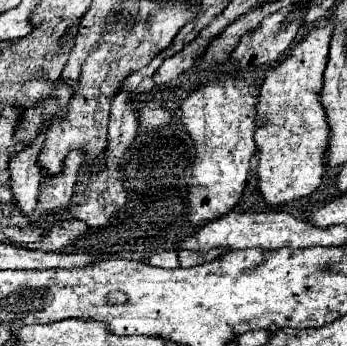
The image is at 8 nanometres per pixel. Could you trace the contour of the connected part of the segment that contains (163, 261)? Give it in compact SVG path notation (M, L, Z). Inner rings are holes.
M165 250L165 252L155 252L155 254L147 260L147 264L159 266L159 268L179 268L177 254L175 254L175 252L169 252L169 250Z

